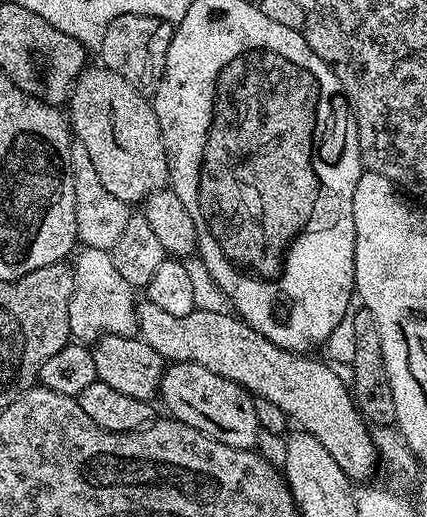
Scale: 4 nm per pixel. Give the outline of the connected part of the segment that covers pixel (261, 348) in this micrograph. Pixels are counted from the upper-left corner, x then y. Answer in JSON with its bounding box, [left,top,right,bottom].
[137,301,379,481]

